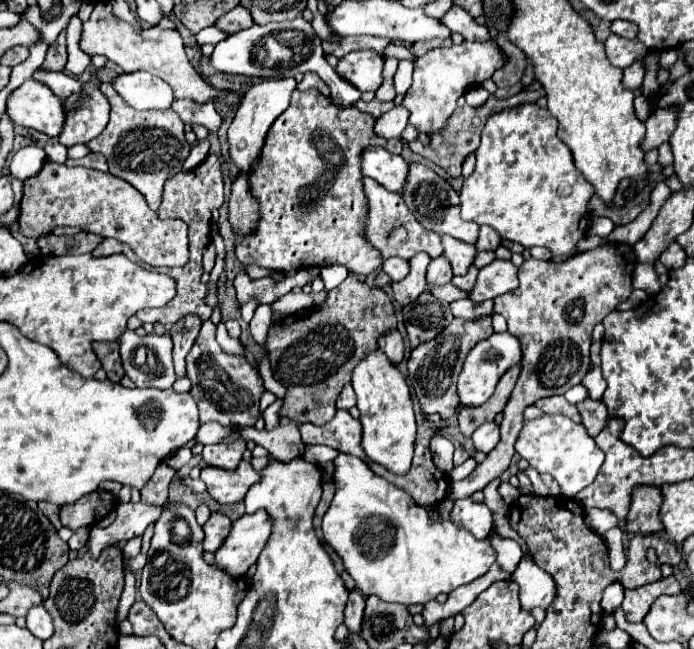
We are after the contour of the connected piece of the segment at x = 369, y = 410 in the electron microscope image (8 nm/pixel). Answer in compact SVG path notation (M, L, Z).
M377 350L355 366L351 384L355 388L357 408L361 412L363 452L371 462L381 464L393 474L407 474L415 448L415 412L403 374L397 366L387 362L387 356L381 350Z

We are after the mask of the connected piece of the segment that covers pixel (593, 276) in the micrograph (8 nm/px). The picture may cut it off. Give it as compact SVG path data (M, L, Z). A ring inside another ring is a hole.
M603 244L593 250L585 250L581 254L575 254L569 260L525 260L519 268L519 286L513 292L501 294L495 298L495 312L505 316L507 330L519 338L523 346L523 362L521 362L521 374L519 380L511 392L511 398L503 410L503 422L501 422L501 440L499 444L487 454L485 462L481 462L467 478L459 482L451 482L449 486L449 500L457 502L463 498L469 498L473 492L483 490L493 478L499 478L505 468L511 462L511 456L515 454L515 440L523 428L523 410L531 406L535 400L555 394L565 394L569 388L579 384L583 376L589 372L589 346L591 346L591 332L593 326L599 324L611 310L615 310L623 300L629 298L633 292L631 286L631 274L635 268L635 252L629 244Z

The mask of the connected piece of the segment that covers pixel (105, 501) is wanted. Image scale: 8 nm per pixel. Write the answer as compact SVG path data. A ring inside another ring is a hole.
M97 490L97 492L85 494L79 502L65 504L61 508L61 522L71 530L77 530L79 526L91 526L99 518L103 518L115 504L117 504L117 496L109 492L103 494Z

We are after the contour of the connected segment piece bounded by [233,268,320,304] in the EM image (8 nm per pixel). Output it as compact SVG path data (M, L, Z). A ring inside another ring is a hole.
M301 268L295 275L287 276L276 282L265 277L261 280L251 280L245 272L239 272L235 278L235 290L241 304L252 299L258 300L260 304L272 304L276 299L290 292L294 287L303 287L311 279L320 274L320 268Z

